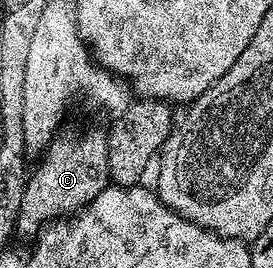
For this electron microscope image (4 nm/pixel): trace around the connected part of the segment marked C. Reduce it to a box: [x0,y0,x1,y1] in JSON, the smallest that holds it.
[16,128,110,233]

